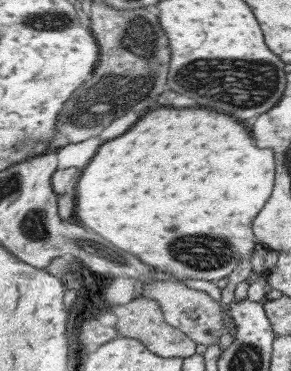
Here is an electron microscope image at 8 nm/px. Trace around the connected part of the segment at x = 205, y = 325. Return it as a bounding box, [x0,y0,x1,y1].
[143,280,227,346]

